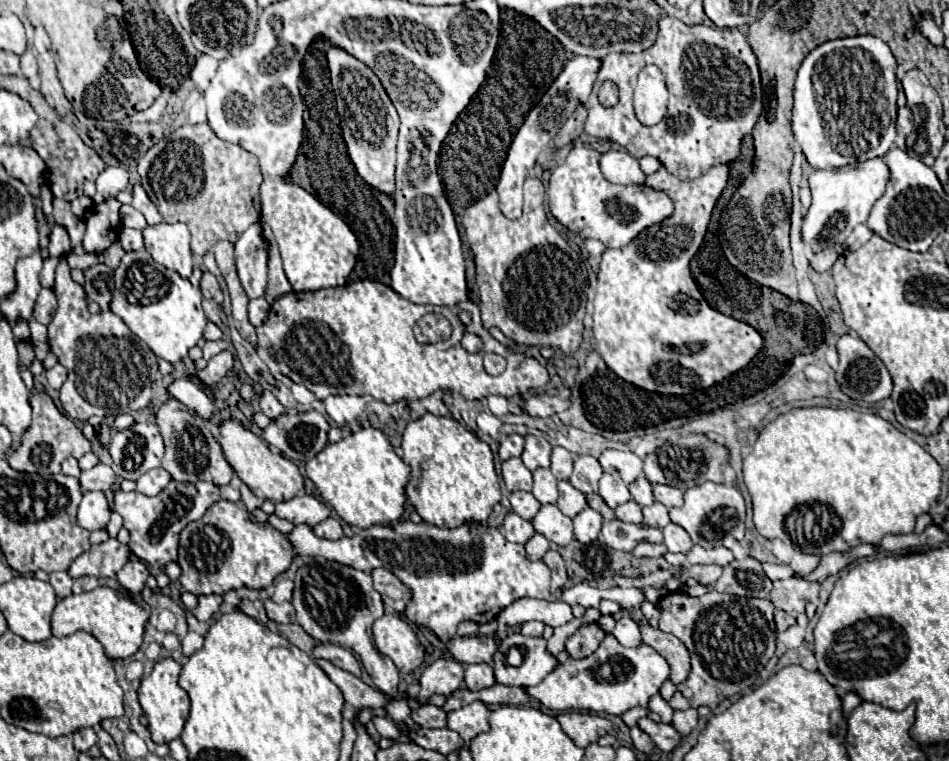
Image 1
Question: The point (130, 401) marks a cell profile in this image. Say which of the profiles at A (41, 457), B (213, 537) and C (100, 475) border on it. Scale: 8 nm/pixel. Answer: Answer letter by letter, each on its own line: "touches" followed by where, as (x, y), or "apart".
A: touches (70, 417)
B: apart
C: apart

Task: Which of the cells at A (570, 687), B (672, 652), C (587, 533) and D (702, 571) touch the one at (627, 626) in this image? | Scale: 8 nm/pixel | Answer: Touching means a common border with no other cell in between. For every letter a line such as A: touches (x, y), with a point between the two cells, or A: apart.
A: touches (622, 644)
B: touches (640, 634)
C: apart
D: apart

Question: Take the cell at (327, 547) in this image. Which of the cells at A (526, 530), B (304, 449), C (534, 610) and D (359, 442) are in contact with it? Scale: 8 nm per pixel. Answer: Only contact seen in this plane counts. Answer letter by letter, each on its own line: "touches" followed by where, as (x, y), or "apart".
A: touches (509, 540)
B: apart
C: touches (527, 596)
D: touches (378, 524)

